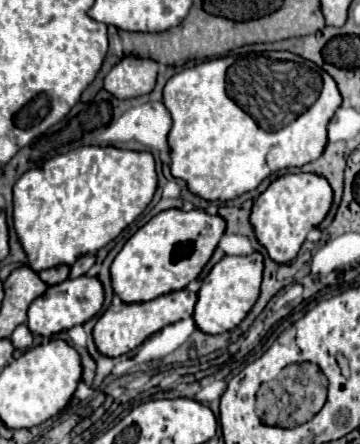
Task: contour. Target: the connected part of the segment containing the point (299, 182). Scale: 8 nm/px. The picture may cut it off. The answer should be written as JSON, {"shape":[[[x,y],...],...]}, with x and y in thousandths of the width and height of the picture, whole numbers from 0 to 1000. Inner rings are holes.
{"shape":[[[828,387],[828,392],[789,392],[711,446],[694,482],[694,500],[706,509],[706,523],[717,532],[717,545],[744,563],[750,581],[772,595],[794,595],[822,581],[839,545],[850,541],[850,527],[878,514],[922,464],[922,419],[906,410],[906,401],[861,387]]]}

